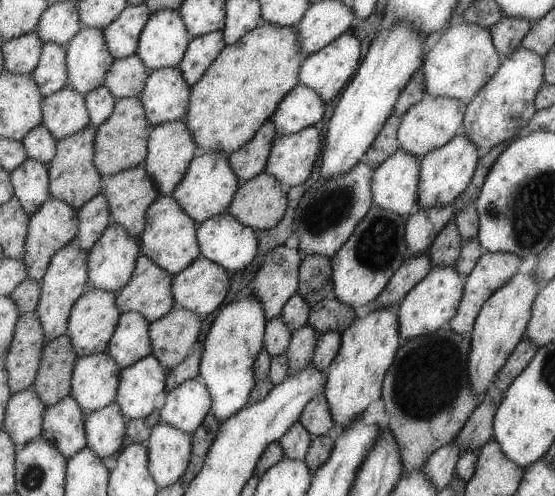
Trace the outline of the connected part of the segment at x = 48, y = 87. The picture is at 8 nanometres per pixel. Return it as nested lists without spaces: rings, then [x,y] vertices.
[[[57,42],[43,43],[41,63],[31,75],[37,80],[44,98],[66,88],[69,84],[67,49]]]

